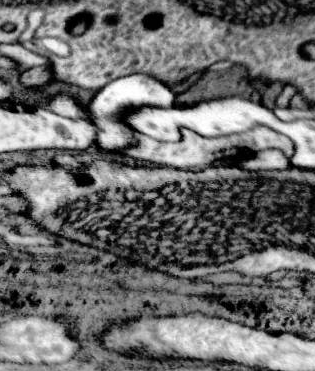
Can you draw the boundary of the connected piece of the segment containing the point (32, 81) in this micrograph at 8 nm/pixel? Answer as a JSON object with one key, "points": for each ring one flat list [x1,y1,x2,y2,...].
{"points":[[33,66,33,68,27,68,19,74,21,86,23,88,33,88,33,90,45,88,53,80,55,78,53,78,53,68,51,66]]}

